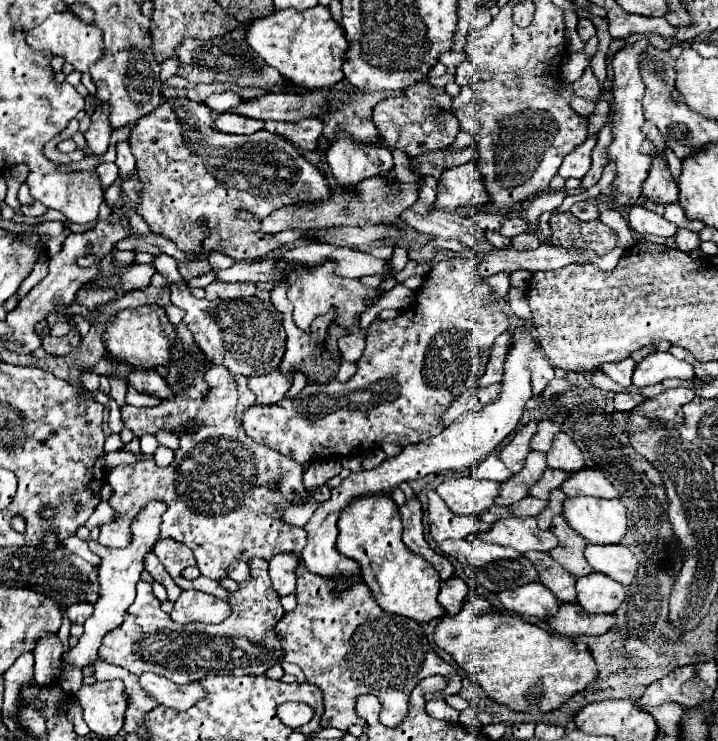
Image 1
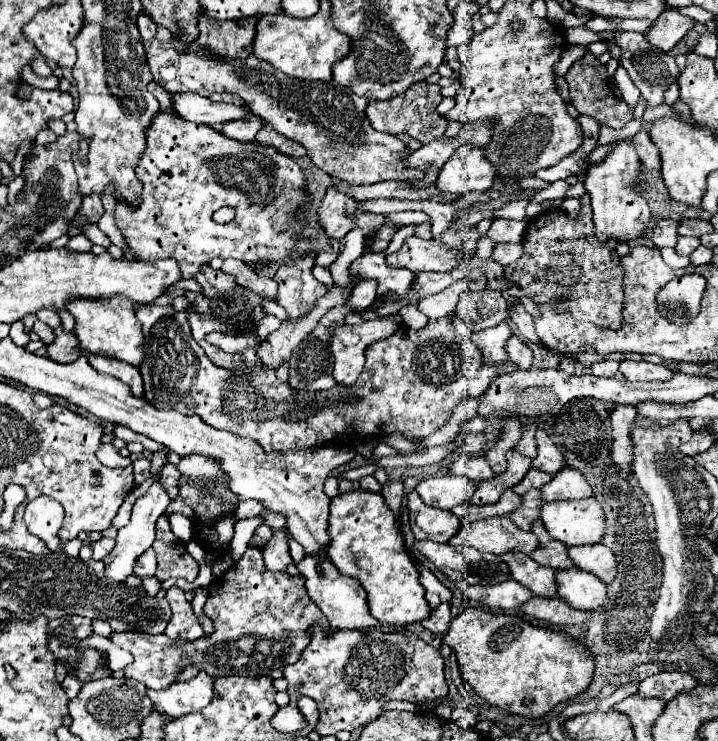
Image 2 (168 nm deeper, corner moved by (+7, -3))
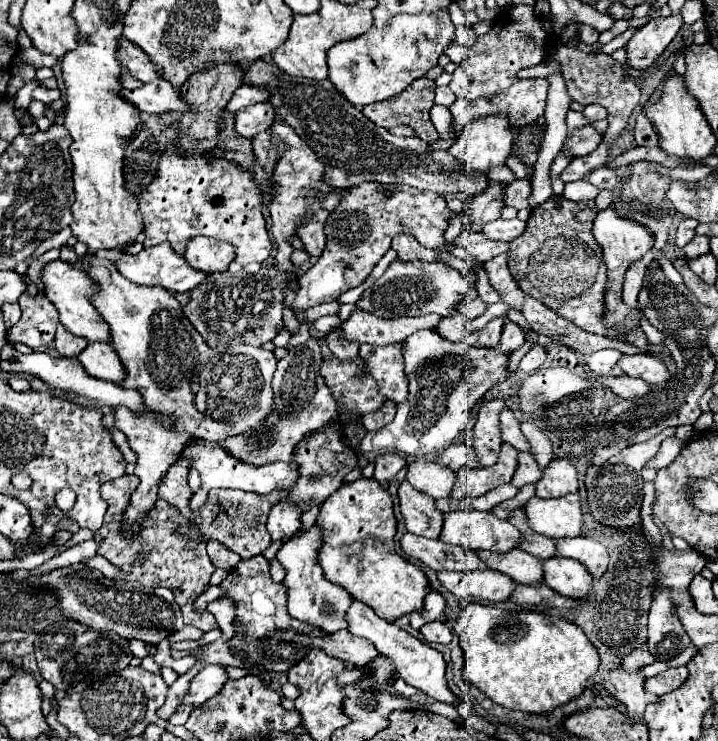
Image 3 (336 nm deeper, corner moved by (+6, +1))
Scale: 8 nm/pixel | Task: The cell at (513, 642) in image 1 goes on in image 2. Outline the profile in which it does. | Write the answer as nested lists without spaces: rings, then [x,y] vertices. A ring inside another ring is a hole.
[[[470,607],[452,619],[444,643],[458,653],[464,681],[468,681],[484,701],[528,719],[540,719],[558,703],[574,699],[590,685],[594,675],[594,657],[578,639],[562,631],[532,625],[518,615],[496,615],[484,609]]]

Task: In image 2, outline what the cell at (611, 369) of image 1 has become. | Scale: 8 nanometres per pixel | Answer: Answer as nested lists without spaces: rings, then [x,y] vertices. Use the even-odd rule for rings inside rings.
[[[606,359],[606,361],[594,363],[590,369],[592,369],[592,375],[600,375],[600,377],[616,377],[616,375],[618,375],[618,361]]]

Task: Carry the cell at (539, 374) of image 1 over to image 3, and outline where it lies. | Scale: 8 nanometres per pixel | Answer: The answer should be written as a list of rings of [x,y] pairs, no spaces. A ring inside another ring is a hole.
[[[505,319],[505,327],[503,327],[503,335],[501,335],[501,345],[499,345],[499,349],[501,349],[503,353],[511,353],[511,351],[523,347],[523,343],[525,343],[523,329],[521,329],[517,323]]]

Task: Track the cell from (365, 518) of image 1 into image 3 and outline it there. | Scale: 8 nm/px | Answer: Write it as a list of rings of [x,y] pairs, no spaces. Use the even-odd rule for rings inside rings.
[[[375,479],[343,483],[325,499],[317,517],[319,521],[325,529],[325,545],[317,561],[325,571],[325,579],[341,585],[351,597],[361,599],[387,621],[421,611],[429,581],[417,565],[395,551],[393,537],[397,533],[397,519],[393,515],[393,499],[385,487]]]

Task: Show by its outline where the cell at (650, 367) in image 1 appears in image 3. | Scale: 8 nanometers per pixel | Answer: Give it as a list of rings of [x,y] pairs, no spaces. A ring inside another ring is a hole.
[[[623,355],[617,363],[625,375],[629,377],[639,377],[643,381],[647,381],[649,385],[665,385],[671,379],[671,371],[667,367],[667,363],[659,361],[653,355]]]

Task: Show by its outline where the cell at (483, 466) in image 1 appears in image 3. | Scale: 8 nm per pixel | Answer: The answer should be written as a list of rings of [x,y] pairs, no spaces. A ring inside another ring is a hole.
[[[467,443],[449,445],[443,453],[437,455],[435,461],[449,467],[449,469],[453,469],[453,471],[459,471],[461,467],[481,467],[477,455],[471,451],[471,447]]]

